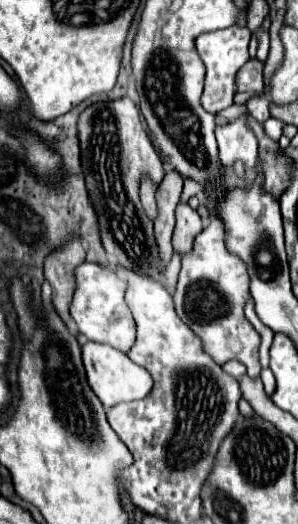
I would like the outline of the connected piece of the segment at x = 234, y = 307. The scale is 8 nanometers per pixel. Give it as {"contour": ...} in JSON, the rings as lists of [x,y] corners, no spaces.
{"contour":[[[212,214],[212,222],[196,236],[192,252],[182,256],[182,268],[180,268],[180,278],[178,278],[178,288],[174,294],[174,306],[182,322],[190,326],[190,330],[202,340],[202,348],[206,354],[214,358],[214,362],[224,364],[232,358],[240,360],[248,368],[248,376],[256,378],[260,374],[260,364],[258,364],[258,346],[260,346],[260,336],[252,328],[252,324],[246,320],[242,308],[248,298],[248,272],[242,260],[238,260],[234,254],[230,254],[224,246],[224,228],[222,222]]]}

